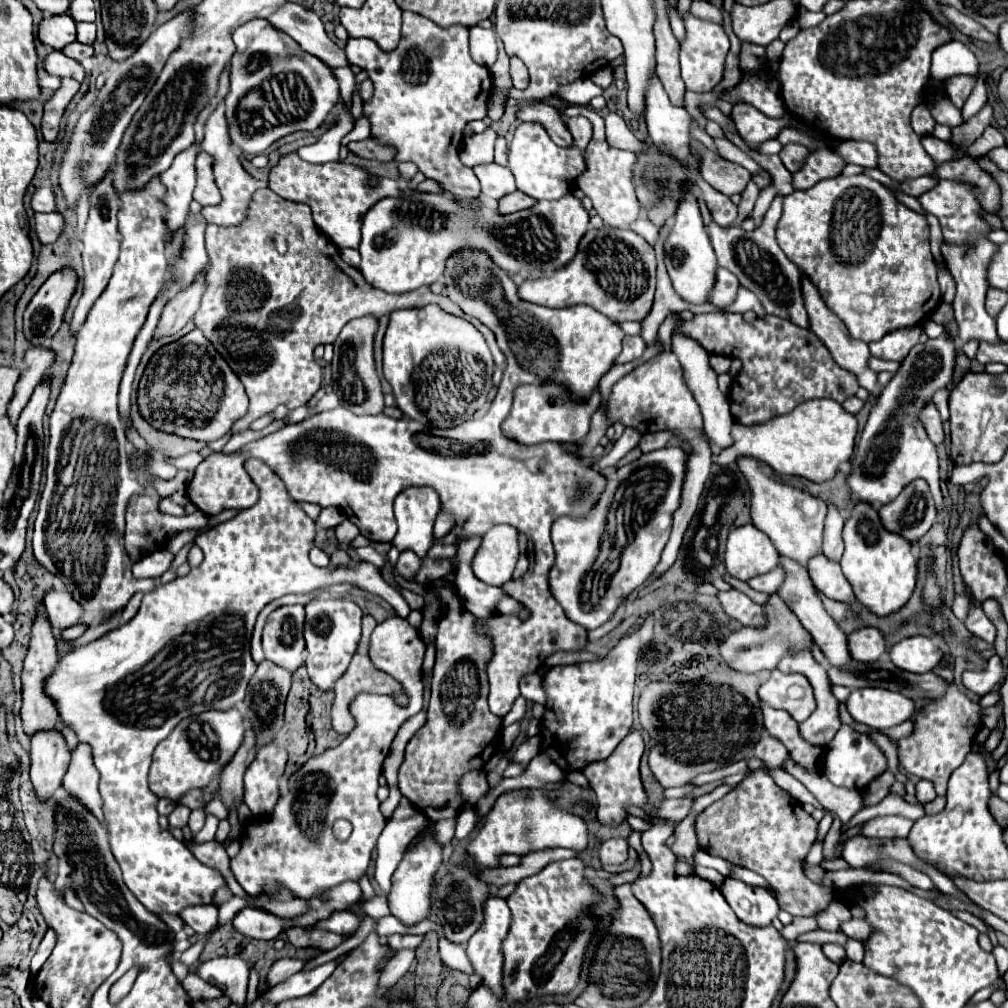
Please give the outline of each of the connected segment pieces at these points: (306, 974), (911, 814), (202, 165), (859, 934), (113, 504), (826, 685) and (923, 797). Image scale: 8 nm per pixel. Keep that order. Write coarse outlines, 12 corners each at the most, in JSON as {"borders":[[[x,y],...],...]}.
{"borders":[[[342,959],[312,971],[300,971],[264,991],[264,1001],[278,1005],[312,993],[332,975]],[[888,793],[878,805],[866,807],[848,827],[882,815],[900,815],[916,821],[924,811]],[[200,153],[196,159],[198,185],[194,201],[203,207],[220,203],[212,175],[212,157]],[[848,919],[840,931],[850,939],[864,941],[872,927],[862,919]],[[166,187],[120,193],[120,257],[50,415],[34,557],[88,627],[134,579],[118,385],[162,289]],[[810,651],[784,657],[778,669],[808,677],[816,711],[800,735],[826,747],[842,725],[828,671]],[[926,779],[916,785],[920,803],[936,799],[934,785]]]}

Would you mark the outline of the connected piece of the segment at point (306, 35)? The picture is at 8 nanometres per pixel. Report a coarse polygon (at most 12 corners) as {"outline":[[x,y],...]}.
{"outline":[[288,3],[270,15],[276,29],[330,67],[348,65],[312,9]]}

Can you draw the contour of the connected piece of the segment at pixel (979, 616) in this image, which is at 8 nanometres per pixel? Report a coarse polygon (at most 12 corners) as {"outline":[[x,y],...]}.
{"outline":[[974,603],[964,625],[970,633],[994,645],[996,628]]}

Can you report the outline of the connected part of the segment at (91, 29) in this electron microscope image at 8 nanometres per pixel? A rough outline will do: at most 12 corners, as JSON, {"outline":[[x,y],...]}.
{"outline":[[78,23],[78,41],[94,43],[96,23]]}

